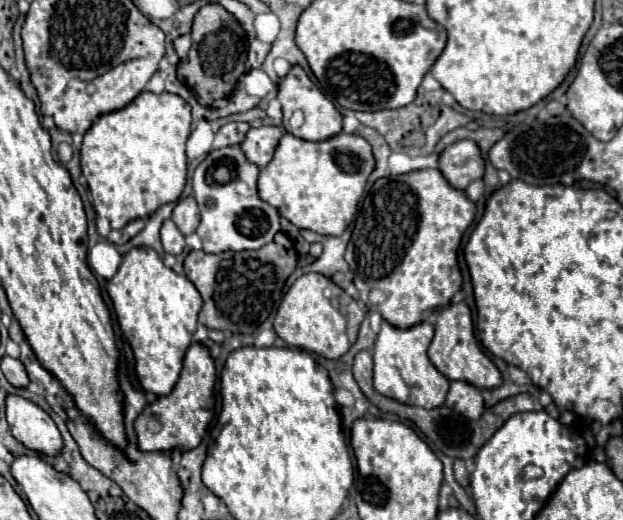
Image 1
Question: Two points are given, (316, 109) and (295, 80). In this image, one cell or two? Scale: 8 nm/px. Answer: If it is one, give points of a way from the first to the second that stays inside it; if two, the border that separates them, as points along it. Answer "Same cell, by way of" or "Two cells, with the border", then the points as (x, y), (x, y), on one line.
Same cell, by way of (299, 92)

